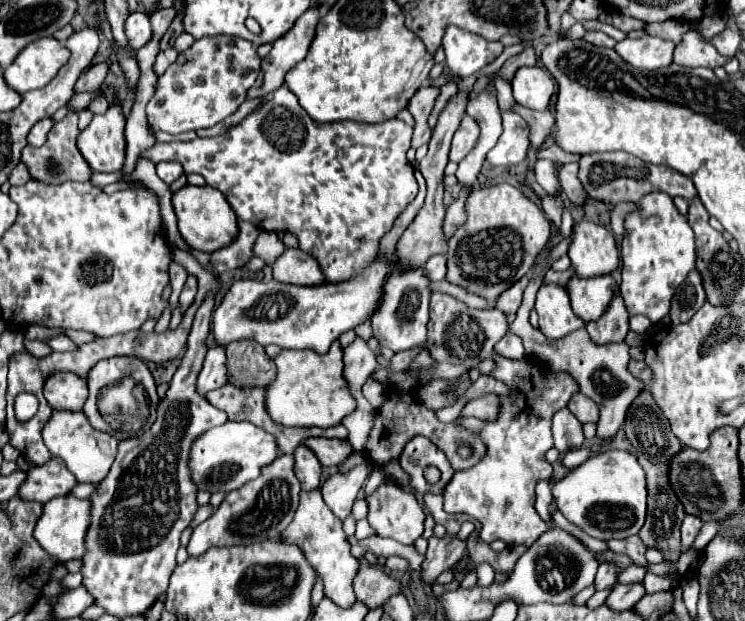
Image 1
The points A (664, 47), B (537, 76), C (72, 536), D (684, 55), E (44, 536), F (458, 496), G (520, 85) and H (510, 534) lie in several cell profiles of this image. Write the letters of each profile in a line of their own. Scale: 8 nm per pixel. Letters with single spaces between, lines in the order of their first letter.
A
B G
C E
D
F H

